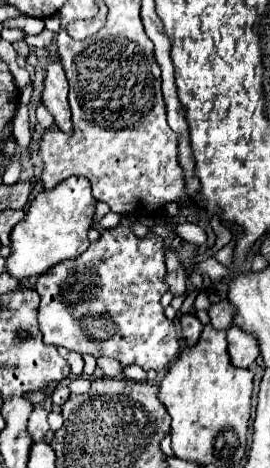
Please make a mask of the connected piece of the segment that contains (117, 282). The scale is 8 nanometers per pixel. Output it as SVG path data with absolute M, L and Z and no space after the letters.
M123 217L121 223L101 233L101 237L89 245L89 249L77 257L75 261L63 261L55 265L51 271L43 273L37 279L35 289L41 297L41 305L37 309L39 329L43 333L43 341L55 347L65 347L77 351L81 355L89 353L93 357L111 357L125 365L139 365L145 371L165 371L169 363L179 355L179 341L177 331L171 321L165 319L163 307L159 299L167 291L163 281L165 277L165 255L163 255L163 241L159 235L149 233L145 237L135 237L131 233L133 217Z

